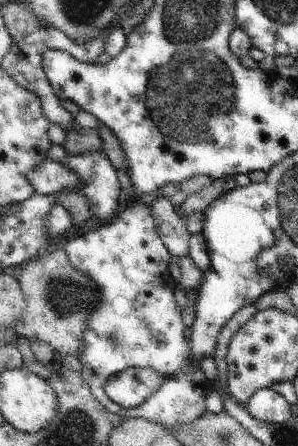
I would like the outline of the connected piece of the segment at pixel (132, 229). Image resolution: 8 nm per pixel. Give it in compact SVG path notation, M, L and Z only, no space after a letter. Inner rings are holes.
M136 200L126 203L111 222L101 224L97 230L89 230L69 240L63 247L71 266L83 274L89 274L89 278L93 278L93 282L103 292L103 297L99 298L99 304L93 310L87 322L87 330L83 334L85 346L77 354L82 364L79 374L89 385L93 396L109 412L122 419L143 418L167 427L175 426L175 424L191 424L197 420L206 411L207 396L211 394L213 388L211 381L201 370L201 365L191 360L191 343L190 339L185 336L187 327L182 319L181 307L175 301L174 290L177 282L169 273L172 254L159 236L149 205L141 204ZM131 367L153 368L155 372L163 374L165 380L161 388L151 398L147 398L141 406L126 409L105 392L105 384L114 374L119 374Z

